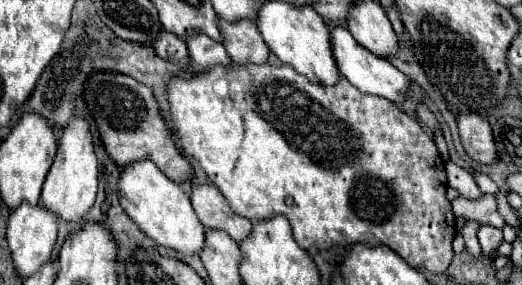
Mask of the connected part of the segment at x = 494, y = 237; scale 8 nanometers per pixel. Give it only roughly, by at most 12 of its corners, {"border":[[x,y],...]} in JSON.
{"border":[[479,225],[483,253],[495,251],[503,241],[501,229]]}

